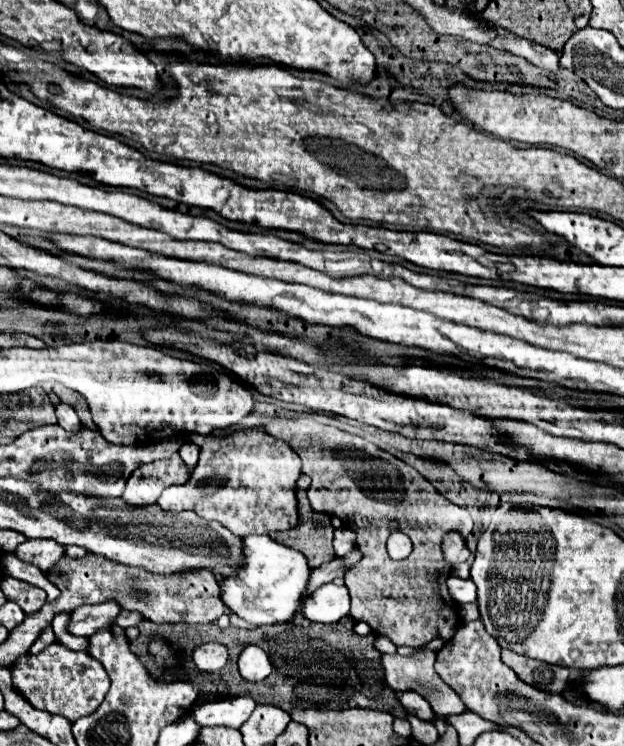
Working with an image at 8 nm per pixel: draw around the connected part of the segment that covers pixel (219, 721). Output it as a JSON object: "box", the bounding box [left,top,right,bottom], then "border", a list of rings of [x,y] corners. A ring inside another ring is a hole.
{"box":[192,696,256,729],"border":[[[249,696],[224,698],[196,706],[192,714],[202,728],[224,726],[239,729],[250,717],[256,705],[256,702]]]}

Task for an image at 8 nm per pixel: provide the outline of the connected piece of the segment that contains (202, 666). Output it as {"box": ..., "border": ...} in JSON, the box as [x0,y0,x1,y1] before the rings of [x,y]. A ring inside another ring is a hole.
{"box":[192,644,228,672],"border":[[[200,644],[192,652],[192,662],[200,672],[216,672],[218,668],[224,668],[228,660],[228,650],[222,644]]]}

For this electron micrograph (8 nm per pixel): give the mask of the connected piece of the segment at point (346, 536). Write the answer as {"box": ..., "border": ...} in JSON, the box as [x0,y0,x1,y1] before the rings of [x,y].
{"box":[333,528,356,556],"border":[[[338,528],[334,532],[333,547],[337,556],[343,556],[355,547],[356,532],[348,528]]]}

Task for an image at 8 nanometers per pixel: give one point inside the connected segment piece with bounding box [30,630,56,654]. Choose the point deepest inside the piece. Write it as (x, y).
(46, 637)

